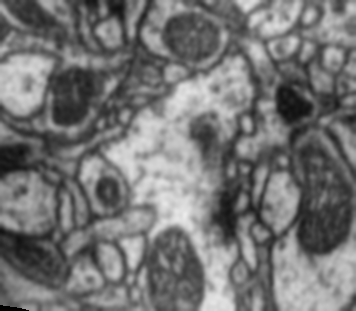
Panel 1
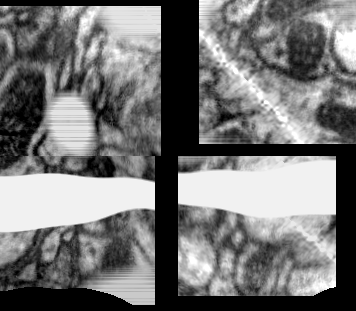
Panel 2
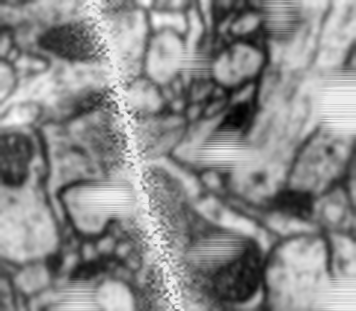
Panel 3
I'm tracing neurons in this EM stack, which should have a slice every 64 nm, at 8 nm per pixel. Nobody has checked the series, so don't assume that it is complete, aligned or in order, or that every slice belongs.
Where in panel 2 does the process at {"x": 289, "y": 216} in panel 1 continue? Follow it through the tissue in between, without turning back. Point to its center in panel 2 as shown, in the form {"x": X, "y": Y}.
{"x": 52, "y": 154}

